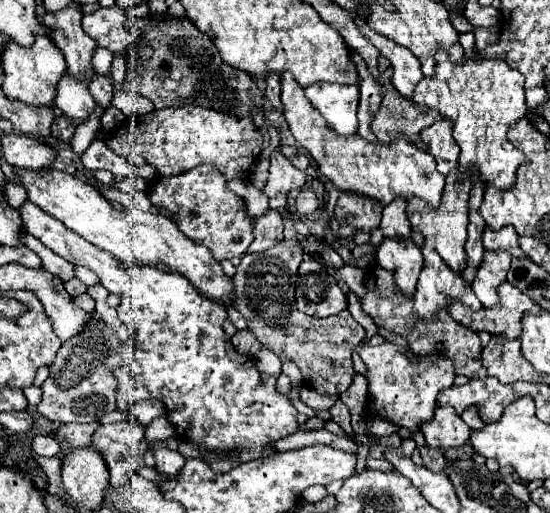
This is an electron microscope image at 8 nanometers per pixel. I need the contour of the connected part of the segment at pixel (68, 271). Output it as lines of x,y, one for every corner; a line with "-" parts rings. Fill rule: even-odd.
23,233
23,243
25,243
31,251
35,251
35,253
39,255
39,259
41,259
41,263
43,263
43,269
47,269
49,273
61,277
63,281
69,281
69,279
75,277
75,267
73,267
69,261
61,259
59,255
55,255
51,249
47,249
43,243
39,243
39,239
35,239
33,235

